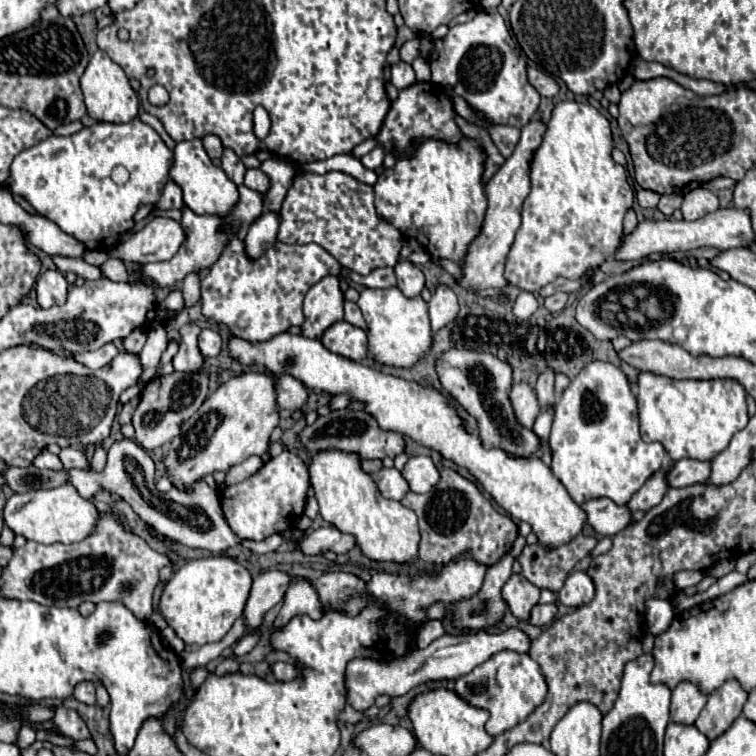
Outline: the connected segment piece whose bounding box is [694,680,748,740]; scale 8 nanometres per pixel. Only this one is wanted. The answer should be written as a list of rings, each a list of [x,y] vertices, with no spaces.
[[[726,680],[710,694],[704,710],[694,724],[708,740],[714,740],[742,714],[746,698],[748,692],[740,686],[738,680]]]

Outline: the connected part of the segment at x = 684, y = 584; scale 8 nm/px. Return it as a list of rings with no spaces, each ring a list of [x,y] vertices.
[[[678,572],[678,574],[674,574],[672,580],[674,580],[674,584],[676,584],[678,590],[684,590],[684,588],[688,588],[688,586],[698,584],[704,576],[706,576],[704,572]]]

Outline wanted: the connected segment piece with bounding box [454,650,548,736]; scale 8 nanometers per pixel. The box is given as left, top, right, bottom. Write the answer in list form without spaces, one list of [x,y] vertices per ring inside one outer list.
[[[502,650],[494,654],[484,664],[476,666],[470,674],[458,678],[454,686],[454,692],[466,698],[466,702],[490,712],[490,720],[486,722],[486,732],[490,736],[498,736],[514,728],[528,714],[532,714],[544,702],[546,690],[548,686],[540,672],[540,666],[528,654],[518,654],[514,650]]]

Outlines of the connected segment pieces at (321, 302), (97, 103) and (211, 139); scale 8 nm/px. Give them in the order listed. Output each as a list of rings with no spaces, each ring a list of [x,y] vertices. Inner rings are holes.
[[[322,278],[322,282],[314,284],[304,298],[304,324],[300,326],[300,334],[312,340],[320,340],[326,328],[342,320],[342,304],[344,294],[338,286],[338,278]]]
[[[98,50],[94,52],[94,56],[90,58],[82,78],[80,78],[80,88],[84,94],[84,102],[88,108],[88,116],[92,116],[94,120],[100,122],[130,122],[132,118],[138,116],[138,96],[132,90],[132,86],[128,84],[128,78],[124,74],[124,70],[112,62],[108,58],[106,52]]]
[[[214,134],[204,136],[204,138],[202,138],[202,144],[204,144],[204,148],[206,148],[206,152],[208,152],[208,156],[210,156],[212,160],[220,158],[220,156],[222,156],[222,152],[224,152],[222,140],[220,140],[218,136],[214,136]]]

